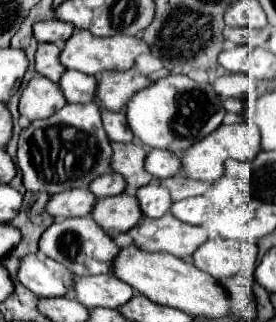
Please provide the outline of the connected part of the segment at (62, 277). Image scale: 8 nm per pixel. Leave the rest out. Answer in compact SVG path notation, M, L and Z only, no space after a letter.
M26 255L20 261L20 273L18 279L22 285L26 285L34 295L38 297L64 297L66 291L72 291L72 283L74 283L74 273L68 271L64 265L56 263L50 257L44 255Z

